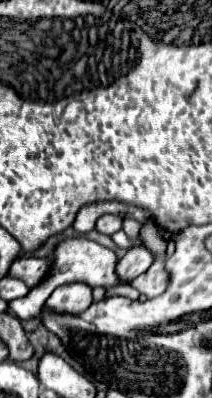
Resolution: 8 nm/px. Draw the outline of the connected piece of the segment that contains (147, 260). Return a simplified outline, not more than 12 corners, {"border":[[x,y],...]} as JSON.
{"border":[[131,248],[119,262],[121,282],[149,270],[155,256],[145,248]]}

